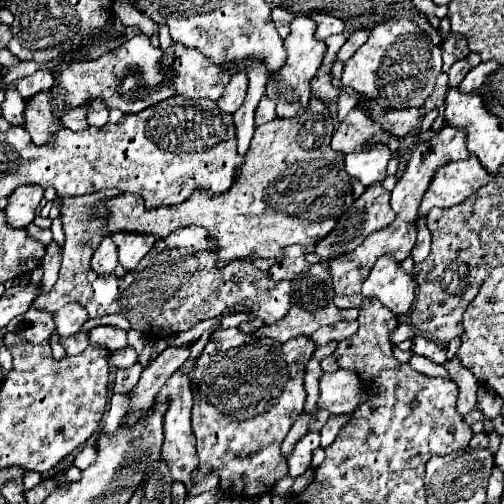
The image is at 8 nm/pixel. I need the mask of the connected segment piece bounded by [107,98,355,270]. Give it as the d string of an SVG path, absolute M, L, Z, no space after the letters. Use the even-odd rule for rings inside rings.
M315 98L303 116L277 118L275 122L267 122L255 130L251 148L243 156L233 186L223 194L213 196L207 194L205 190L195 190L183 204L157 206L151 210L145 208L143 198L135 194L121 194L117 198L111 198L107 202L107 208L111 208L107 230L113 232L111 238L119 248L119 264L123 264L127 270L133 270L141 262L141 258L153 248L155 236L165 238L165 234L171 234L173 230L193 224L207 228L213 234L213 240L219 242L219 252L217 252L219 264L227 264L229 260L245 260L245 258L277 260L279 256L283 256L281 250L291 244L317 244L337 226L337 220L341 216L341 206L351 206L355 202L351 178L345 172L345 164L343 164L343 152L331 148L333 132L335 132L335 122L331 118L329 108Z

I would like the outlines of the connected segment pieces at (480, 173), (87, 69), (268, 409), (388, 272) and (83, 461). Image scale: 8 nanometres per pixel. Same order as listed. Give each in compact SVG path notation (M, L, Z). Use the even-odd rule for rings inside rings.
M477 156L459 160L455 164L445 164L435 174L431 188L425 192L419 214L427 216L431 208L451 208L467 200L479 188L489 184L495 174L487 172Z
M139 34L131 40L127 40L121 48L117 48L117 52L109 52L109 54L103 54L97 62L71 62L69 66L61 66L59 72L55 72L55 86L51 88L51 94L53 94L53 102L59 104L59 102L67 102L71 106L81 106L81 104L87 104L87 102L93 102L93 100L103 100L107 104L107 108L117 108L121 112L141 112L143 108L151 106L151 104L157 104L169 96L173 96L173 84L171 78L165 78L167 76L167 68L161 66L161 56L163 56L163 50L157 48L157 46L151 46L149 38Z
M219 328L211 338L209 338L209 344L205 346L199 362L197 362L197 368L195 368L195 378L191 382L191 388L193 388L193 434L197 438L197 454L199 454L199 472L195 472L195 484L201 482L207 474L215 472L219 478L221 478L221 492L229 494L229 496L237 496L237 498L255 498L255 496L261 496L261 490L271 490L275 486L277 480L281 480L283 476L287 476L287 464L283 464L283 454L281 454L281 442L283 438L287 436L289 428L293 426L293 422L297 420L297 416L303 412L303 406L305 406L305 366L307 362L311 360L311 356L315 354L317 346L311 344L311 340L307 340L305 336L299 336L295 340L289 340L285 344L277 344L275 340L271 338L257 338L253 334L247 334L241 332L239 328Z
M385 254L373 266L363 284L363 296L377 296L397 316L407 314L415 300L417 282L401 268L391 254Z
M87 444L87 446L75 456L73 464L75 464L79 470L85 470L85 468L89 468L89 464L93 464L93 460L95 460L95 446L93 446L93 444Z

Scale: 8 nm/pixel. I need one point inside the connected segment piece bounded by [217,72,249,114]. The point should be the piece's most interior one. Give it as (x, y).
(233, 96)

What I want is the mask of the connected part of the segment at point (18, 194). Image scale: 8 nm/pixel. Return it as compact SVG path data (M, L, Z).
M39 186L17 188L9 196L9 206L5 210L7 222L13 228L29 226L33 222L33 218L35 218L35 210L37 210L41 200L43 200L43 188L39 188Z

